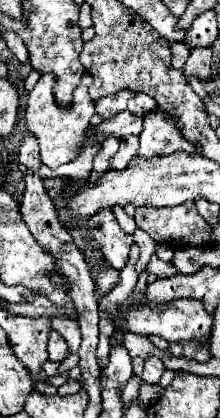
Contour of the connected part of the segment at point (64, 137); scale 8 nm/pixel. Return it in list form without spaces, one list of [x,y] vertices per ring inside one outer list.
[[[44,73],[40,75],[36,87],[32,89],[32,93],[28,95],[26,101],[26,115],[24,115],[24,125],[30,131],[30,135],[34,135],[38,139],[40,145],[40,161],[44,165],[48,165],[50,169],[56,169],[64,163],[70,163],[72,159],[76,159],[76,149],[80,145],[80,141],[84,139],[86,129],[90,127],[90,117],[94,115],[94,101],[88,97],[88,87],[92,85],[92,75],[84,73],[80,85],[74,91],[74,103],[70,107],[58,107],[54,101],[54,75],[52,73]]]

